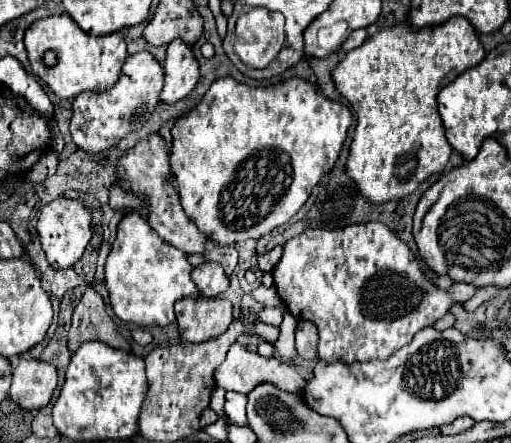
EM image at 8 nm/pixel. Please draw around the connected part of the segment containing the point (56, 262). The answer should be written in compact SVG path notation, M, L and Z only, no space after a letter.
M57 197L49 205L43 207L41 217L37 221L37 233L41 239L41 247L47 255L47 261L53 269L69 269L73 267L85 253L85 247L91 239L91 211L85 207L85 201L81 197L69 199L69 197Z

